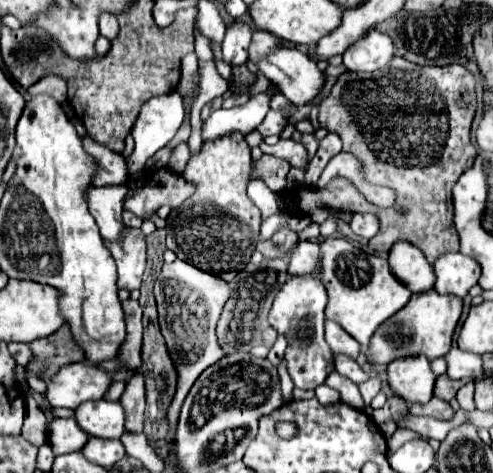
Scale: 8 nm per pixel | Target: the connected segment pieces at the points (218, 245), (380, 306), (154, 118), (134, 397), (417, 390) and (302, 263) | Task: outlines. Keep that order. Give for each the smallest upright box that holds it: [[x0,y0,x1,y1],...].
[[167,137,261,281],[319,237,411,345],[129,91,183,175],[121,373,145,433],[387,355,437,403],[289,241,319,275]]

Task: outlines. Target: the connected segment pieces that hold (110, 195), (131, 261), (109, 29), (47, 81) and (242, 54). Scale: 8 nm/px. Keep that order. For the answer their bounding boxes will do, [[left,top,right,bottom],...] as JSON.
[[89,185,127,241],[105,227,146,291],[99,13,117,39],[27,75,67,103],[223,23,251,67]]

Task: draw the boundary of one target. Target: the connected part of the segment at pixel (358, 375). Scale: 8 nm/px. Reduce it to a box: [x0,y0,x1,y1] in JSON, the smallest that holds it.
[335,355,369,385]

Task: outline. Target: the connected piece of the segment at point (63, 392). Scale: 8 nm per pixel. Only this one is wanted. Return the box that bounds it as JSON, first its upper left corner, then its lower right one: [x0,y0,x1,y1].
[47,363,113,409]

